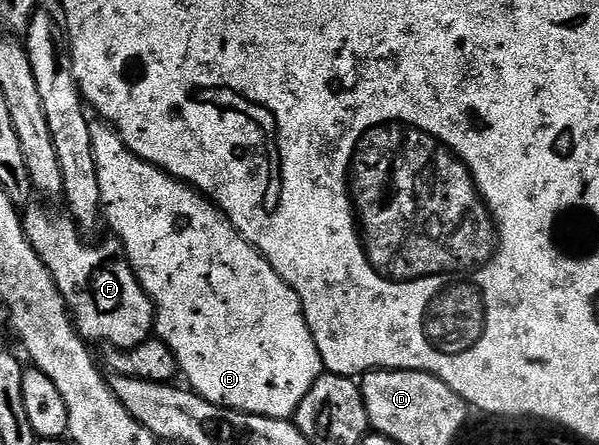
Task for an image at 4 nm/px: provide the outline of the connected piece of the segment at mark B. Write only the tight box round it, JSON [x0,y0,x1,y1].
[89,122,325,420]

